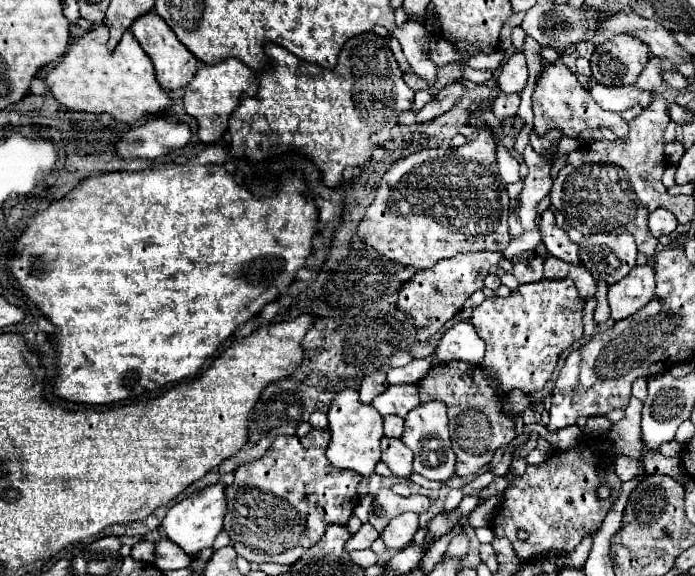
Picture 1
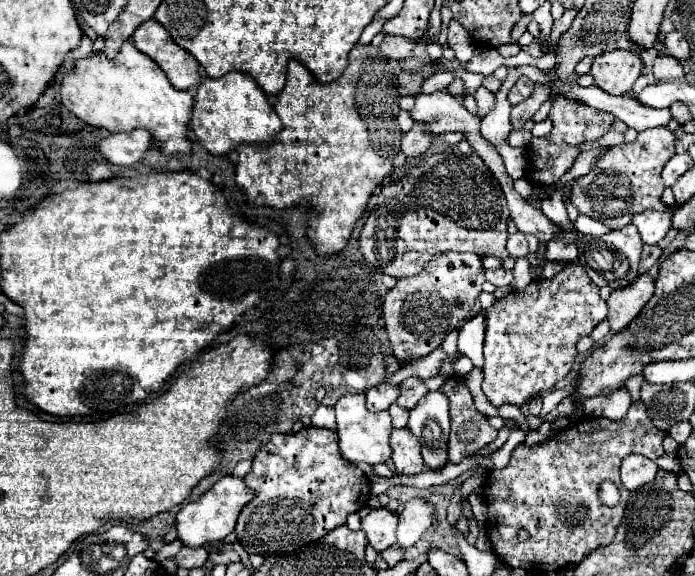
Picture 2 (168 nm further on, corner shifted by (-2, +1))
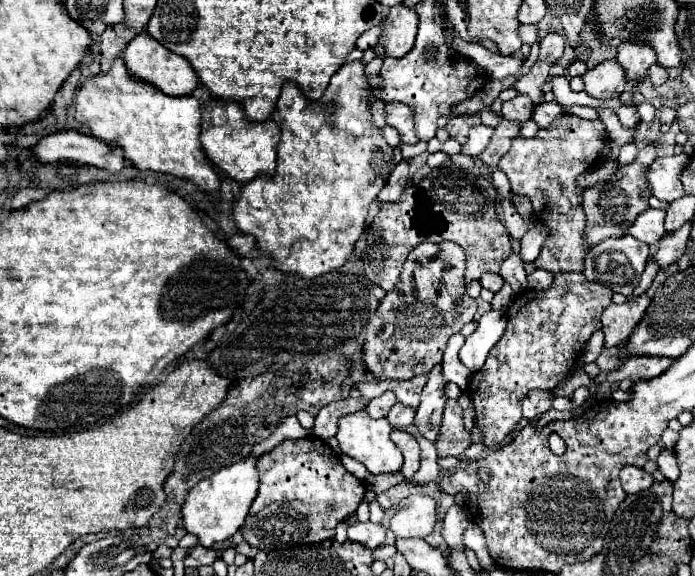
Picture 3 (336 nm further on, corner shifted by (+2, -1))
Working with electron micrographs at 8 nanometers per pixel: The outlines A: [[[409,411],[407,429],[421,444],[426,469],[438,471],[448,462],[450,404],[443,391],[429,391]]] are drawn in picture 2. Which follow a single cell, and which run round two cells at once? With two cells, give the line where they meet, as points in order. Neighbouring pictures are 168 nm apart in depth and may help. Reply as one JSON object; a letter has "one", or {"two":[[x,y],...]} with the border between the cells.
{"A":"one"}

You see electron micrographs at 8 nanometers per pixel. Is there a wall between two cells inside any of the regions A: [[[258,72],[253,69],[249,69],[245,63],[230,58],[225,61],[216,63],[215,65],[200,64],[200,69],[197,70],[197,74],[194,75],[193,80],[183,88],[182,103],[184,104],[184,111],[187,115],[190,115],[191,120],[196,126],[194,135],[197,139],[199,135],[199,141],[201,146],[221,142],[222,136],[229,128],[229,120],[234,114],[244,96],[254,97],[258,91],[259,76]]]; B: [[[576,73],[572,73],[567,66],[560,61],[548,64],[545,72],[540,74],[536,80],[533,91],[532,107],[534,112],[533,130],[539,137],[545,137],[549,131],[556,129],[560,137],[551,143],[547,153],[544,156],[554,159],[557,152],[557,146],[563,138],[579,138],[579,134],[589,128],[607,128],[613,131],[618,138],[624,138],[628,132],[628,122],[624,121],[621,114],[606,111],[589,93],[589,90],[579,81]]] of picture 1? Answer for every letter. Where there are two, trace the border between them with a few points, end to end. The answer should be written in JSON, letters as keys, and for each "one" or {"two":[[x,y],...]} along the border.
{"A":"one","B":"one"}

